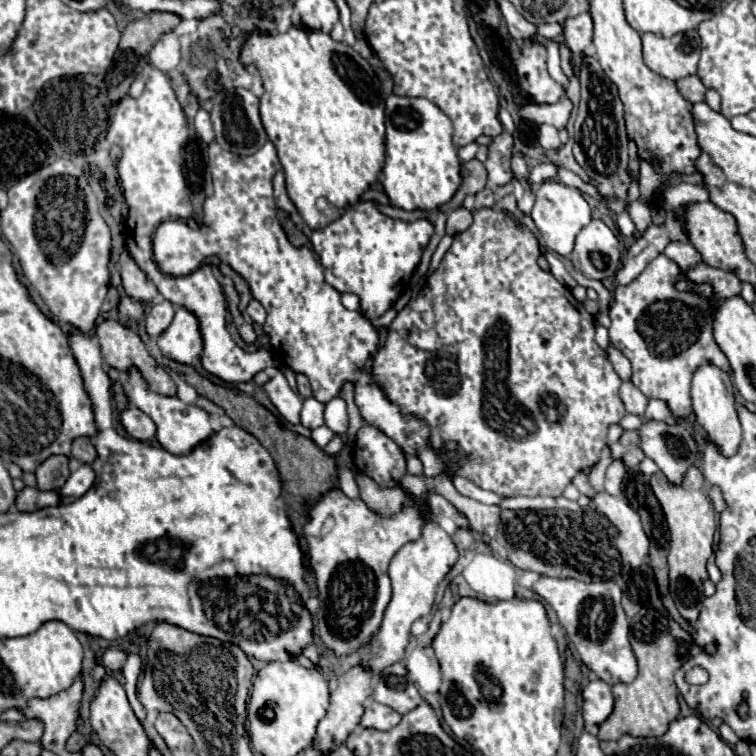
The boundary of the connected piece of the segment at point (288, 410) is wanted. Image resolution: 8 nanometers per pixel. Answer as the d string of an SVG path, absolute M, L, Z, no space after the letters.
M276 373L268 383L264 383L264 391L288 423L300 423L302 399L298 393L294 393L290 389L290 385L282 373Z

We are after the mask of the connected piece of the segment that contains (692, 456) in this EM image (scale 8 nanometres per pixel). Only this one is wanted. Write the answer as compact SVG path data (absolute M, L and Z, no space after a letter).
M646 421L640 425L638 435L638 445L644 455L650 457L672 483L680 483L686 469L698 461L698 445L680 423Z

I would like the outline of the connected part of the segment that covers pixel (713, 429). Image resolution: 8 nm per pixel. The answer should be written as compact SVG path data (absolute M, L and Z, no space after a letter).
M712 363L700 365L692 377L690 397L692 397L696 421L704 427L708 437L720 447L722 455L726 455L726 457L734 455L740 445L740 439L742 439L742 429L740 429L740 421L738 421L738 415L734 409L736 399L734 399L734 387L732 387L730 375Z

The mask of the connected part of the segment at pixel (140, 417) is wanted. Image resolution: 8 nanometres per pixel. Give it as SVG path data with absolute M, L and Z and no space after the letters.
M136 407L124 409L120 415L120 423L126 429L126 433L138 441L152 441L154 439L154 433L156 433L154 421Z

